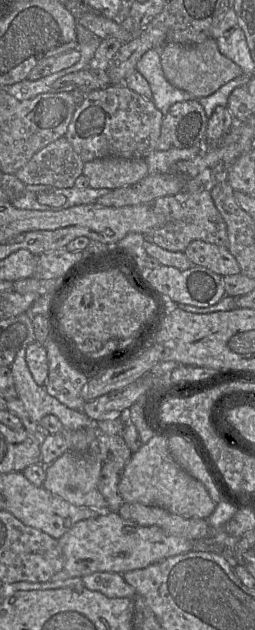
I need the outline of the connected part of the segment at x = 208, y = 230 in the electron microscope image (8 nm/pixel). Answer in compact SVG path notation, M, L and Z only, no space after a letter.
M182 191L176 195L160 197L145 204L151 204L157 216L157 227L153 227L149 232L143 234L146 242L172 252L184 252L194 240L201 240L228 249L227 226L213 202L210 191Z

